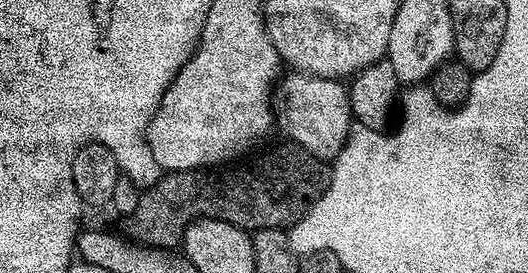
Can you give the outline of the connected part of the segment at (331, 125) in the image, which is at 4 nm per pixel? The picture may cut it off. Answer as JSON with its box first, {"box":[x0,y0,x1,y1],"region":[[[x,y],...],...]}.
{"box":[276,71,352,159],"region":[[[290,71],[281,78],[282,106],[277,106],[276,113],[280,118],[280,129],[287,133],[289,140],[314,157],[333,159],[344,147],[350,134],[352,114],[350,112],[350,94],[341,80],[332,77],[311,77],[309,73]]]}

